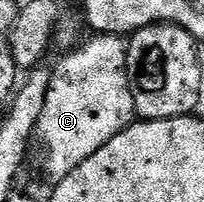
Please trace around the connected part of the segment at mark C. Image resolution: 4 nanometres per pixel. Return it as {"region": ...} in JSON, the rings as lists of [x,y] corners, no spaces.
{"region":[[[102,34],[93,36],[90,42],[82,44],[78,50],[73,50],[57,67],[52,67],[47,88],[47,104],[43,104],[43,116],[37,121],[36,137],[41,138],[41,146],[45,149],[45,174],[50,178],[50,183],[56,184],[75,168],[87,156],[99,152],[103,144],[115,140],[119,132],[133,125],[137,118],[137,109],[131,96],[129,87],[129,69],[125,51],[127,42],[124,37],[115,34]]]}

